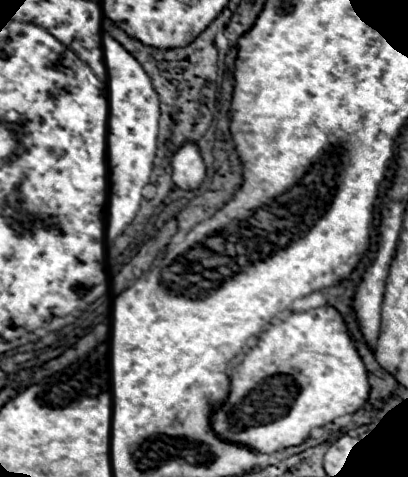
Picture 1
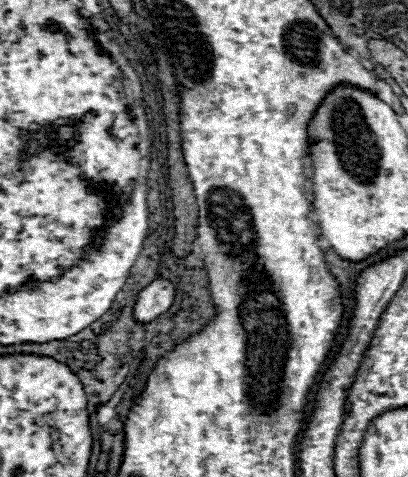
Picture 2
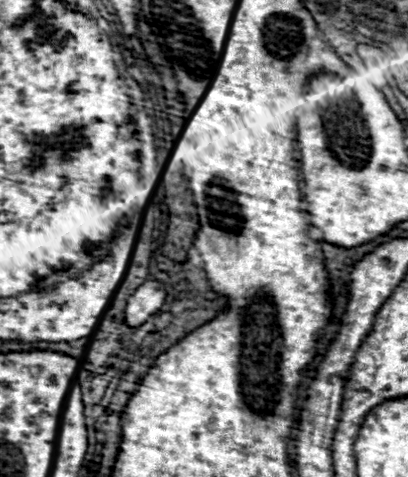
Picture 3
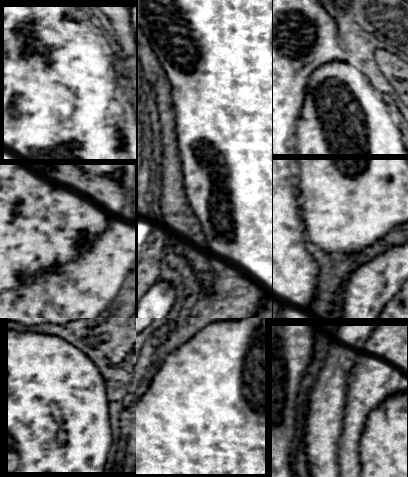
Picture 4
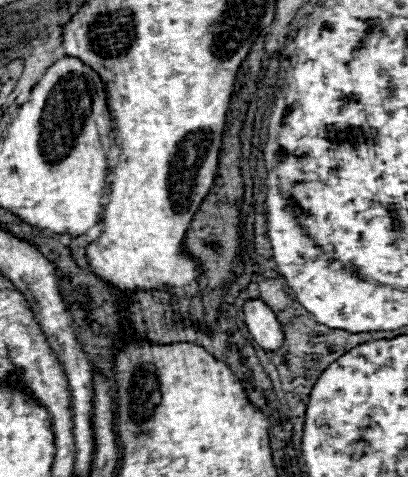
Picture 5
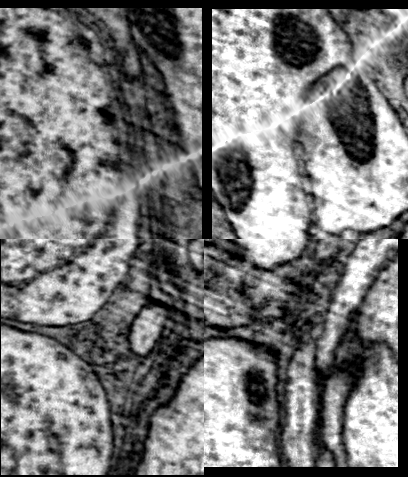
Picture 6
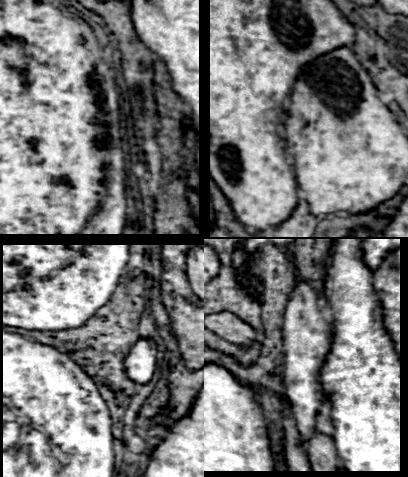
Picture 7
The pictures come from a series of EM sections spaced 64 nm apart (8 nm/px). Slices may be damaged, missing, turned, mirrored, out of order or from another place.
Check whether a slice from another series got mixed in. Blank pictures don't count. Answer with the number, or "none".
none

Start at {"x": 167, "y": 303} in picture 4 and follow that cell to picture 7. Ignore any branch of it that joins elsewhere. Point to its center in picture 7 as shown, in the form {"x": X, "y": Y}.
{"x": 140, "y": 365}

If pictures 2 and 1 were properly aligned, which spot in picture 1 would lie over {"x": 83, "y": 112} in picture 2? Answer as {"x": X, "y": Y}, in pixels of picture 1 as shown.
{"x": 41, "y": 263}

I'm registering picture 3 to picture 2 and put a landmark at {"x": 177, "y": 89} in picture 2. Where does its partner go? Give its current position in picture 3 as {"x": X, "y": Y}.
{"x": 181, "y": 94}

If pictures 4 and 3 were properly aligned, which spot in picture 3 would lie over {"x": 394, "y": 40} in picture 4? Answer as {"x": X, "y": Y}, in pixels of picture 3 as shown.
{"x": 383, "y": 41}

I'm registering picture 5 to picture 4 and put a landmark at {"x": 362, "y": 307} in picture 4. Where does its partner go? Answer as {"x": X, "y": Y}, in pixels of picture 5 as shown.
{"x": 40, "y": 296}

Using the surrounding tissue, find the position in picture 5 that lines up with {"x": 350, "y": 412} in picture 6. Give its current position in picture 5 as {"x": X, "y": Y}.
{"x": 50, "y": 424}

